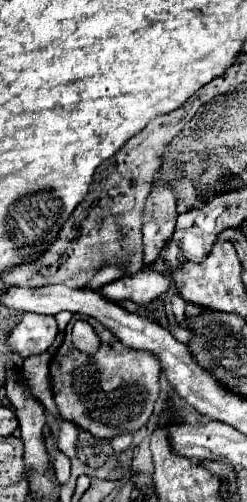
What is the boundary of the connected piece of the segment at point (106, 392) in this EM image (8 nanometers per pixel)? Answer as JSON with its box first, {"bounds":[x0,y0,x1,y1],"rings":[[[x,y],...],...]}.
{"bounds":[50,324,160,438],"rings":[[[72,324],[64,332],[64,342],[58,348],[58,352],[52,358],[50,364],[50,382],[52,382],[52,392],[56,406],[60,410],[60,416],[72,424],[76,424],[82,430],[92,432],[96,438],[114,438],[120,434],[130,434],[146,426],[148,418],[154,412],[154,404],[158,400],[160,392],[160,360],[152,356],[152,352],[144,350],[134,350],[124,346],[108,328],[106,328],[106,344],[98,348],[96,354],[82,354],[80,350],[74,348],[70,340],[70,330]]]}

